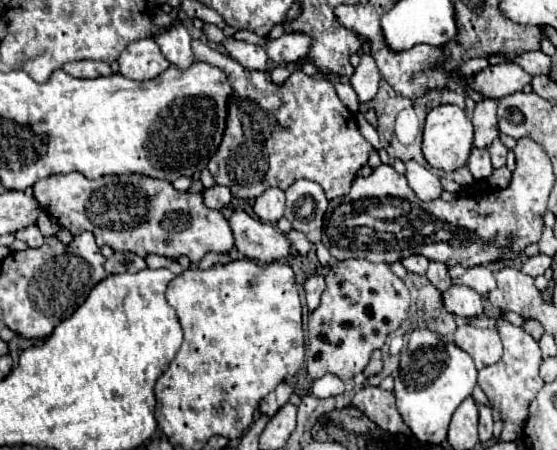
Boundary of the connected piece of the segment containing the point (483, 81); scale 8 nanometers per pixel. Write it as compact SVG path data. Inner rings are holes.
M502 62L496 66L488 66L472 80L460 80L466 88L478 90L486 98L504 98L514 92L520 92L526 84L530 84L532 76L524 72L520 66L510 66L510 62Z

